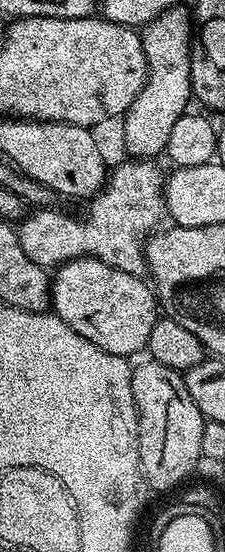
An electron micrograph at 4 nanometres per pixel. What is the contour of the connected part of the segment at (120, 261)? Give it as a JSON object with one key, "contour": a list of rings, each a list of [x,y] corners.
{"contour":[[[127,158],[124,161],[110,169],[103,191],[90,197],[84,216],[62,212],[59,206],[28,211],[17,224],[25,255],[37,262],[37,266],[48,270],[82,256],[92,256],[107,266],[125,270],[125,274],[146,277],[148,239],[168,215],[167,200],[163,196],[165,172],[151,158]]]}

